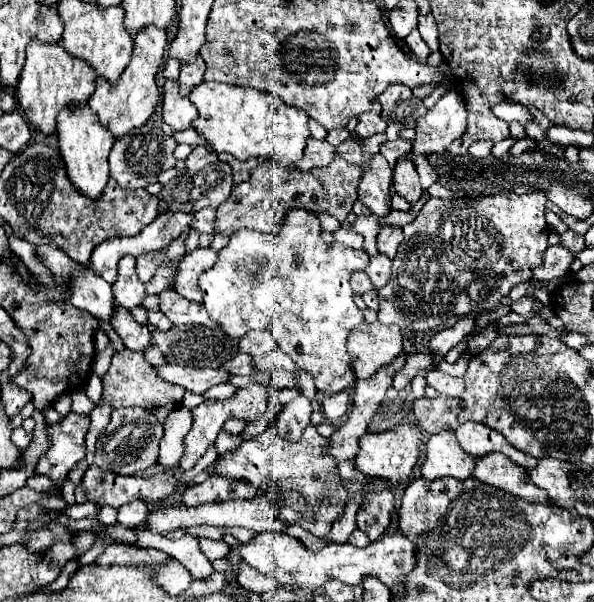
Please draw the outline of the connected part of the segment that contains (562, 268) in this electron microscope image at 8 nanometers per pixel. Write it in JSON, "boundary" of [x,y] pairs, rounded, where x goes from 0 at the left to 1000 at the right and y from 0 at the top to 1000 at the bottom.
{"boundary":[[[929,407],[916,417],[912,437],[896,444],[896,460],[909,463],[909,467],[926,467],[936,460],[946,460],[960,450],[960,437],[963,437],[966,424],[949,414],[946,407]]]}

